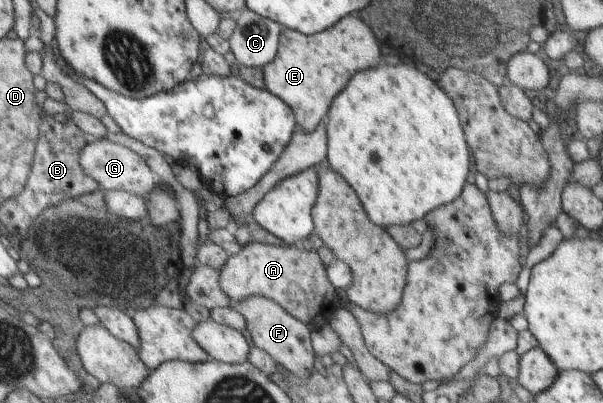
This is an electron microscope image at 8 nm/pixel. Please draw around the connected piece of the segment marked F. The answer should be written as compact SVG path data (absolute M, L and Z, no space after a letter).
M248 297L247 300L231 305L244 315L246 328L254 345L268 353L276 364L281 365L300 379L308 379L314 373L314 359L316 357L309 326L292 317L278 303L267 297Z

